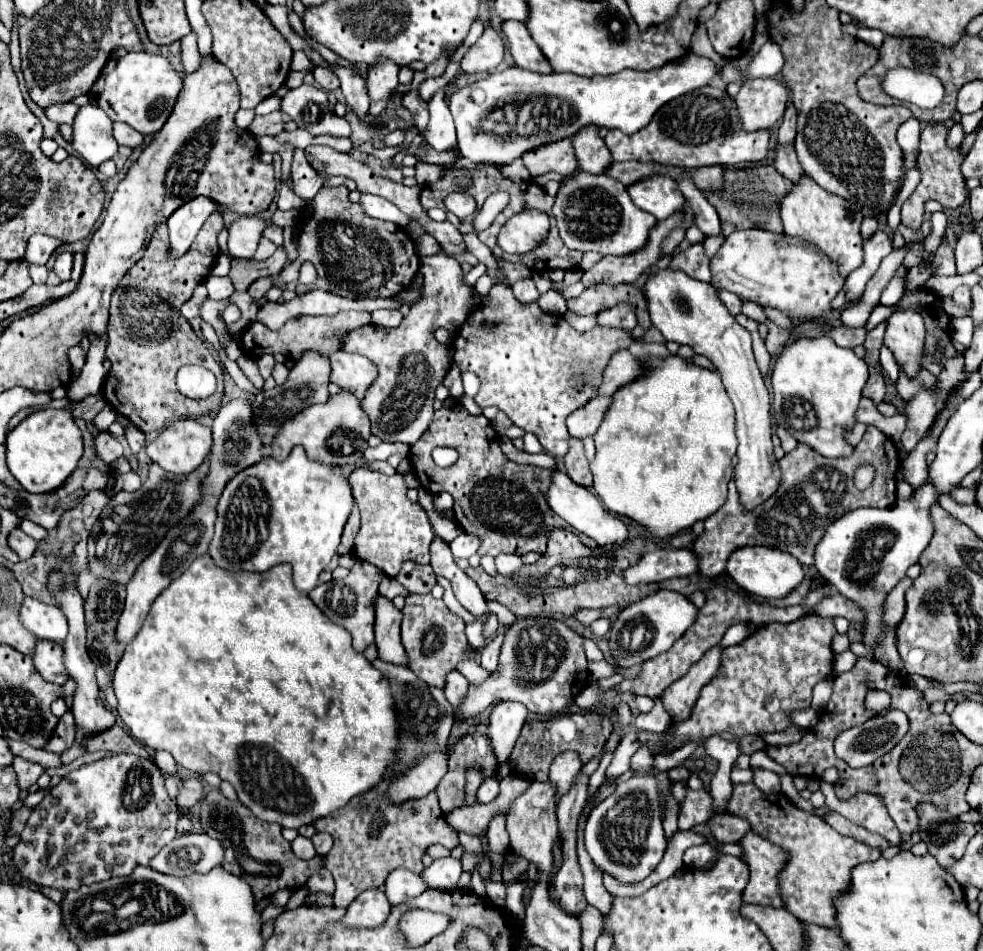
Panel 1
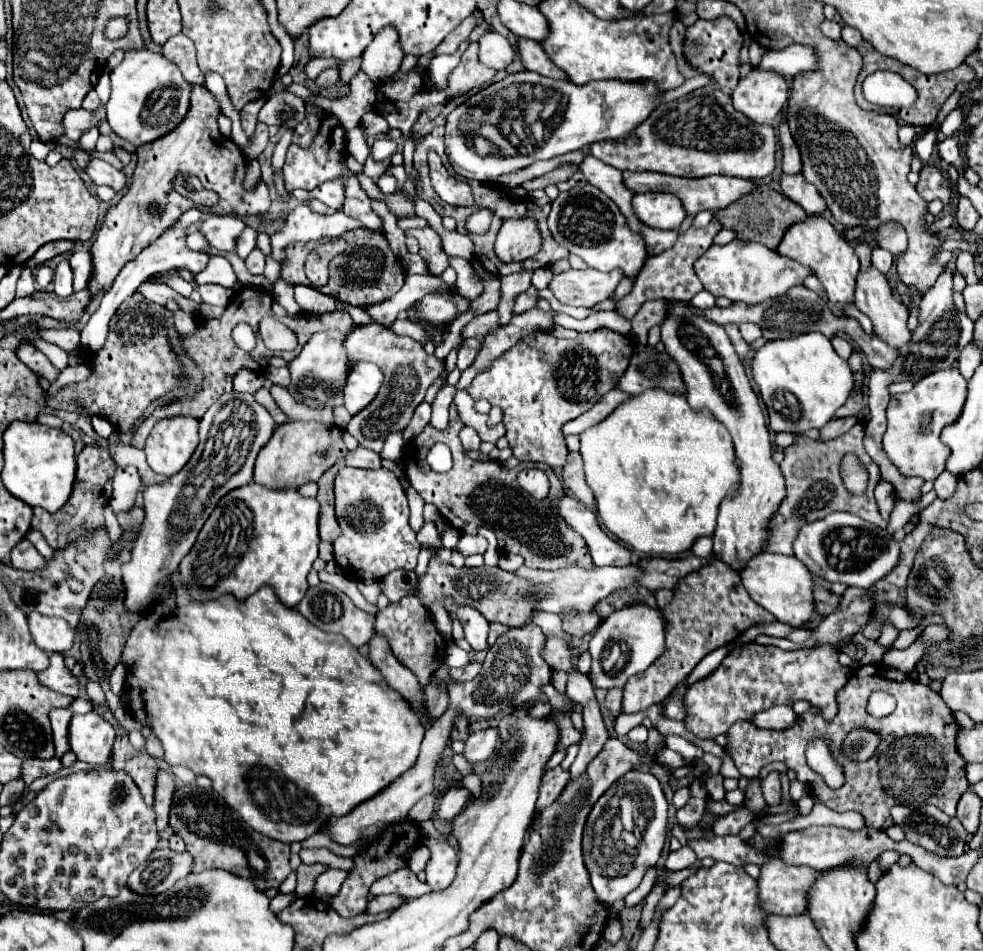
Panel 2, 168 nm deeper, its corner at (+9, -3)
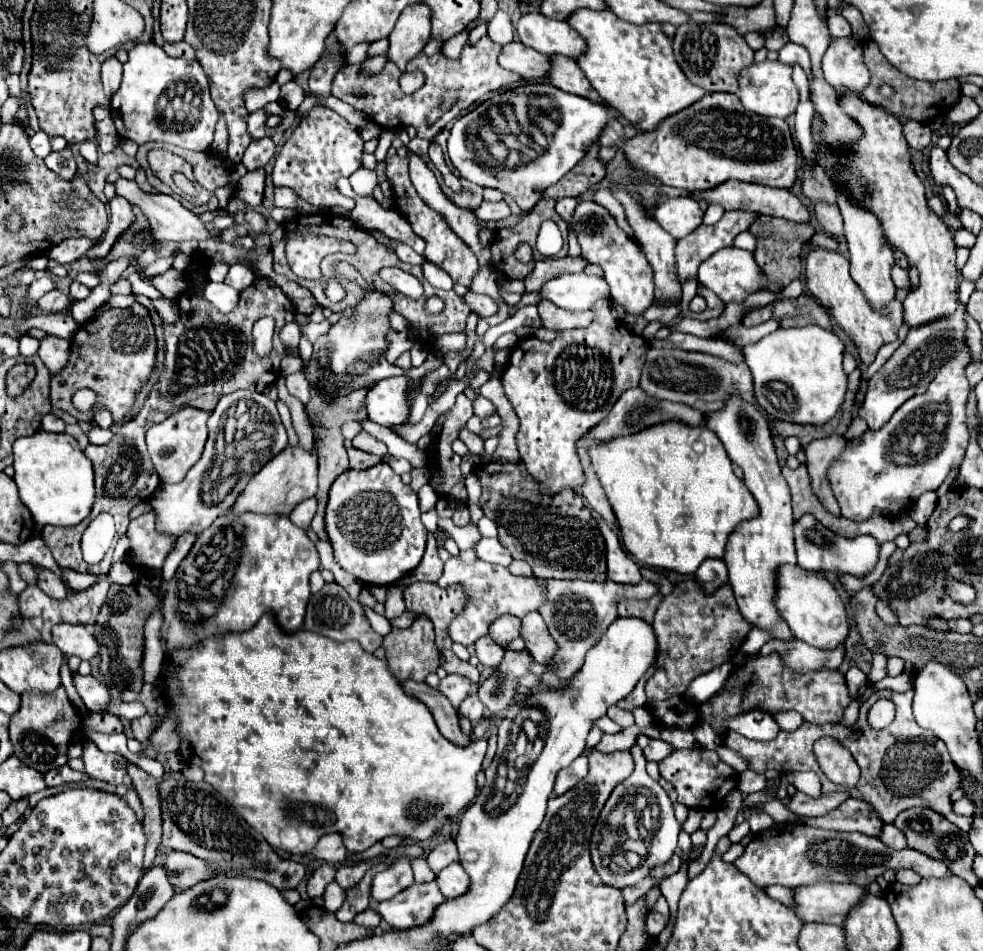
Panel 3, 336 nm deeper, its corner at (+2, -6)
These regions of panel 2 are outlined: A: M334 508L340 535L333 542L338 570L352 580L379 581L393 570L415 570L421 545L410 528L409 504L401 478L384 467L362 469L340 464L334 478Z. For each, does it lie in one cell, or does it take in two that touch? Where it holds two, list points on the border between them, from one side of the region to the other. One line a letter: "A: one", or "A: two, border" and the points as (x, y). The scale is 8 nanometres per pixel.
A: one

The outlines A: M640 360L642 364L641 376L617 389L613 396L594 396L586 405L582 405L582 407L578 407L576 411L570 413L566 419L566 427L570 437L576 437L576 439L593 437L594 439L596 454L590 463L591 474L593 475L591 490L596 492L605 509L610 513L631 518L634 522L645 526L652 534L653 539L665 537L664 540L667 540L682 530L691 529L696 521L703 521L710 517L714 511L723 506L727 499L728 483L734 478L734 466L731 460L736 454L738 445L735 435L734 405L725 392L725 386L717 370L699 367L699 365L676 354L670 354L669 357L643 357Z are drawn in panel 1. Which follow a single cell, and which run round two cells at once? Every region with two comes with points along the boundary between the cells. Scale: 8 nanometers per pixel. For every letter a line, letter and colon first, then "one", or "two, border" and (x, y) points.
A: two, border (610, 396), (608, 407), (604, 411), (593, 436)

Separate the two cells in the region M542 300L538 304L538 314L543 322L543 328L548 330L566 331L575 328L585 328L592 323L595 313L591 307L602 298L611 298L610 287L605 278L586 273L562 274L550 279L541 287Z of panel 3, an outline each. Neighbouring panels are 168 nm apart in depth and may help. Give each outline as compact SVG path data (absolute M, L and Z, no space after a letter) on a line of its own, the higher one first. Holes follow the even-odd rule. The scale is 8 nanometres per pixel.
M586 273L562 274L541 287L542 300L551 301L560 309L583 312L591 309L602 298L611 298L605 278Z
M541 300L538 304L538 314L543 322L543 328L559 330L561 332L587 327L595 317L595 313L591 310L588 309L583 312L567 311L560 309L548 300Z

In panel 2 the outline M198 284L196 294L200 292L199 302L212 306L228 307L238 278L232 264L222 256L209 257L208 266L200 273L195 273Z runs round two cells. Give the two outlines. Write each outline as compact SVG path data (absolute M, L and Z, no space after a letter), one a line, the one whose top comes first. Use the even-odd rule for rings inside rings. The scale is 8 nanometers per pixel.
M222 256L209 257L208 266L200 273L195 273L195 281L198 285L219 284L232 289L236 286L238 278L232 268L232 264Z
M219 284L198 285L196 294L199 292L200 298L197 296L199 302L221 307L228 307L228 304L230 304L234 294L232 289L219 286Z

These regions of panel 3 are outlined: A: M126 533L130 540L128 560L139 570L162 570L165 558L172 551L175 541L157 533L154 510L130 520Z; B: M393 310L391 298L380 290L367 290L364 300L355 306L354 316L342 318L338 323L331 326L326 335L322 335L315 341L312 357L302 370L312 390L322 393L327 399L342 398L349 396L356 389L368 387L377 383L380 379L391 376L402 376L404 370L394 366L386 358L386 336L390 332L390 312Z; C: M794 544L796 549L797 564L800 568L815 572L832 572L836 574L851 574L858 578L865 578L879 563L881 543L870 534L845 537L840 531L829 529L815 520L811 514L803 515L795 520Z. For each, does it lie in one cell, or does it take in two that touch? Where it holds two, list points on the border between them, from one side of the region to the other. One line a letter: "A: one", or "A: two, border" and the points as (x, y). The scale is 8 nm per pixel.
A: one
B: one
C: one

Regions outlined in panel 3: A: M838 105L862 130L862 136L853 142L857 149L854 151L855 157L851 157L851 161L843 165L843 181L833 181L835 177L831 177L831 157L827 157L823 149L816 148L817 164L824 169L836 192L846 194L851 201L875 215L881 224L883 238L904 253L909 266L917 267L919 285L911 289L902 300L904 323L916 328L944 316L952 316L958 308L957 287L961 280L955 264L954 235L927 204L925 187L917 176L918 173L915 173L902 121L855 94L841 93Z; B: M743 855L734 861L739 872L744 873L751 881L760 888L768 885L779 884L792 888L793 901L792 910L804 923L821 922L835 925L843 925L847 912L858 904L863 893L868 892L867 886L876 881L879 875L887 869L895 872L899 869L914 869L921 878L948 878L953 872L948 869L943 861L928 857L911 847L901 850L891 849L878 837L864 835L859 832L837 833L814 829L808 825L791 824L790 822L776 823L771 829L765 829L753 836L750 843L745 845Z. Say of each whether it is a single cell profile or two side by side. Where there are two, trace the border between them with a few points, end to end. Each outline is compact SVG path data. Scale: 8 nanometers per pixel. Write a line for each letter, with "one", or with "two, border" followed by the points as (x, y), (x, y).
A: one
B: two, border (792, 888), (817, 881), (852, 882), (866, 888)

